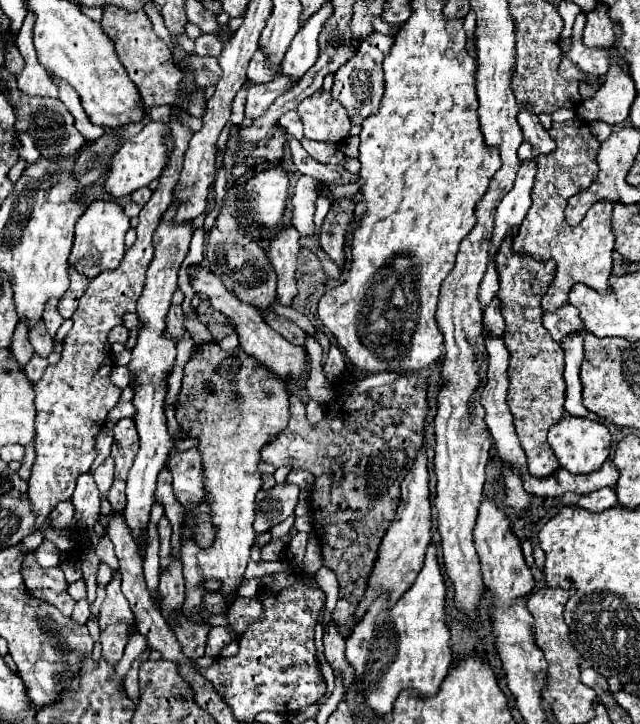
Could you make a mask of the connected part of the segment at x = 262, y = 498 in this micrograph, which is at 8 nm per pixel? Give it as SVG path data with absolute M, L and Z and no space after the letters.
M287 481L277 483L271 489L259 491L255 499L255 531L265 533L275 523L293 515L293 509L299 499L299 487Z

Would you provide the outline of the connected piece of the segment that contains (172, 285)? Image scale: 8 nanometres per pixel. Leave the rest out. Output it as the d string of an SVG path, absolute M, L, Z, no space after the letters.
M167 209L167 213L163 215L163 219L153 235L155 257L147 271L143 295L137 301L137 315L139 315L143 327L139 329L139 339L137 339L137 345L133 349L133 357L129 363L129 369L137 373L137 377L133 381L133 387L135 387L133 403L137 407L137 415L133 419L135 419L137 431L139 431L139 453L133 461L129 475L127 475L127 507L125 507L123 517L131 529L131 537L135 539L137 547L141 549L141 557L145 557L145 549L147 549L147 525L149 525L149 517L151 517L151 507L155 505L157 475L161 473L169 451L173 447L176 447L178 451L185 451L198 444L198 441L193 438L187 438L184 443L173 443L173 439L167 431L167 423L165 423L167 377L169 377L169 369L173 367L175 355L177 355L175 341L169 341L163 337L165 315L171 305L171 295L177 289L177 273L179 273L179 267L181 267L187 251L189 251L189 241L191 241L191 223L175 225L173 213L175 213L173 209Z

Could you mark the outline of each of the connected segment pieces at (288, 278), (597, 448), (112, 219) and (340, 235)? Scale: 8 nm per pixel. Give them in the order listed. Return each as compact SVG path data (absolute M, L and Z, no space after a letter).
M291 225L281 229L269 243L269 257L277 273L277 301L281 305L291 305L297 293L295 269L299 259L299 231Z
M563 417L557 425L551 427L549 431L549 445L555 451L555 457L559 459L561 467L567 469L573 475L587 475L591 471L597 471L605 459L611 453L611 433L605 425L591 421L591 419L581 419L581 417Z
M93 201L75 225L75 241L73 241L73 249L69 255L69 263L79 273L85 273L85 277L89 277L89 279L97 277L103 271L117 269L125 255L123 237L127 231L129 231L129 217L123 213L119 203Z
M341 199L327 213L321 229L321 247L341 269L345 265L345 253L343 253L345 235L355 219L353 211L355 211L355 203L349 199Z

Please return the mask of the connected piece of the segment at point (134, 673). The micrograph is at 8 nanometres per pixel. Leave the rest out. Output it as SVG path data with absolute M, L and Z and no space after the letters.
M144 651L141 656L136 659L127 673L125 677L125 689L127 689L127 693L129 693L129 699L133 699L133 703L135 703L135 707L139 705L139 667L143 661L148 660L149 658L149 651Z

